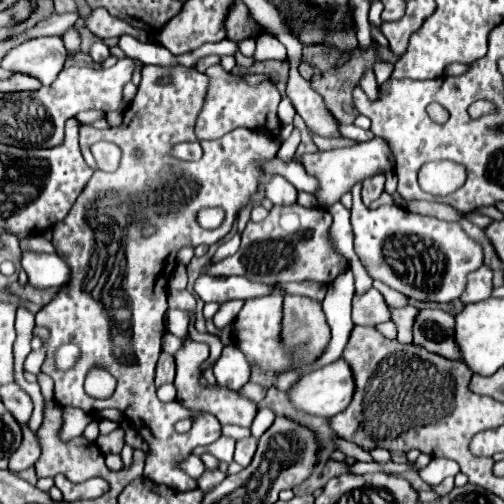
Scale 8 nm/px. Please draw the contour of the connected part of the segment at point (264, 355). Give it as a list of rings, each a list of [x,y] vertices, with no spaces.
[[[262,296],[246,300],[244,308],[236,316],[236,344],[242,348],[252,366],[262,366],[266,370],[284,372],[292,360],[286,356],[284,346],[280,344],[280,318],[282,318],[282,296]]]

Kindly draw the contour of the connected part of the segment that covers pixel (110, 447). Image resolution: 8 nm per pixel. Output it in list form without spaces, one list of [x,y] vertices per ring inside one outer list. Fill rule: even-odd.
[[[114,430],[110,434],[98,434],[96,438],[96,446],[106,452],[106,454],[120,454],[122,446],[124,446],[124,430]]]

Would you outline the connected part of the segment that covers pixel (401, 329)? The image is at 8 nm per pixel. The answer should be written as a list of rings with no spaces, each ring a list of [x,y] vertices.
[[[412,304],[402,306],[402,308],[390,308],[392,322],[398,328],[398,340],[402,344],[412,344],[412,320],[416,318],[416,312],[418,308]]]

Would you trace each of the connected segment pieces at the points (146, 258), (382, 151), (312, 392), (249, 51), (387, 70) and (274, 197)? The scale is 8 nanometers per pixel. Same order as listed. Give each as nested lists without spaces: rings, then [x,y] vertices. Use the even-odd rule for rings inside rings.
[[[144,66],[142,70],[142,82],[138,86],[138,92],[130,106],[124,110],[124,122],[118,128],[106,128],[96,130],[92,126],[80,126],[80,148],[84,154],[84,160],[94,168],[92,178],[76,198],[76,204],[68,212],[68,216],[54,224],[52,228],[52,244],[56,254],[70,266],[68,282],[56,292],[56,296],[36,314],[36,324],[46,326],[52,332],[48,358],[42,366],[42,372],[46,372],[54,380],[54,400],[60,406],[74,406],[82,408],[88,414],[94,414],[96,410],[104,408],[118,408],[136,428],[136,432],[148,442],[150,454],[146,458],[144,476],[154,480],[156,484],[164,484],[170,488],[176,488],[180,492],[198,488],[196,480],[184,474],[176,464],[186,458],[192,448],[196,446],[208,446],[216,442],[222,434],[222,426],[214,416],[200,414],[194,416],[192,430],[186,434],[178,434],[174,430],[174,424],[182,418],[188,418],[190,412],[184,410],[182,404],[164,404],[156,396],[154,388],[154,368],[162,350],[162,336],[166,332],[164,316],[168,310],[166,296],[168,296],[168,280],[176,266],[178,250],[184,246],[198,246],[198,244],[214,244],[220,242],[232,228],[236,212],[250,204],[250,194],[256,190],[258,176],[262,174],[258,168],[258,160],[262,158],[274,158],[280,142],[268,136],[260,136],[256,132],[248,132],[244,128],[238,128],[214,142],[200,142],[204,156],[198,162],[184,162],[170,156],[170,148],[180,142],[194,142],[194,124],[196,124],[196,112],[200,112],[200,104],[204,102],[204,92],[208,88],[208,78],[204,78],[196,68],[160,68],[160,66]],[[162,78],[170,78],[168,84],[162,84]],[[94,142],[114,142],[122,150],[122,160],[116,172],[102,172],[96,168],[94,156],[90,152],[90,146]],[[218,206],[224,210],[224,220],[220,228],[206,230],[198,224],[198,212],[202,208]],[[152,224],[156,232],[152,236],[142,236],[144,226]],[[64,344],[74,344],[80,350],[80,358],[70,370],[58,370],[54,364],[56,350]],[[92,366],[102,366],[110,374],[116,376],[118,386],[116,392],[106,400],[96,400],[84,392],[84,378],[86,372]]]
[[[372,138],[368,142],[358,142],[348,148],[336,148],[336,150],[326,150],[326,152],[314,152],[314,154],[304,154],[302,158],[294,158],[304,166],[304,170],[318,180],[318,190],[314,192],[318,204],[322,208],[330,208],[340,200],[342,194],[350,192],[356,182],[362,178],[374,176],[374,174],[384,174],[394,168],[394,154],[390,144],[384,138]]]
[[[338,358],[332,364],[322,366],[314,372],[306,374],[302,380],[298,380],[296,386],[288,392],[288,398],[298,410],[304,410],[304,412],[314,414],[314,416],[332,418],[338,412],[348,408],[348,404],[352,402],[354,390],[356,390],[356,386],[354,386],[354,378],[352,378],[352,368],[348,366],[348,362],[344,358]]]
[[[258,24],[258,32],[254,32],[254,34],[250,34],[248,38],[244,38],[240,44],[238,44],[238,48],[240,48],[240,52],[244,54],[244,56],[252,56],[254,54],[254,48],[256,48],[256,40],[262,36],[262,34],[270,34],[270,30],[266,30],[266,28],[262,28],[260,24]]]
[[[380,58],[374,60],[374,74],[376,74],[378,84],[382,84],[382,80],[388,80],[390,74],[392,74],[392,70],[394,70],[394,64],[392,62],[384,62]]]
[[[272,176],[266,184],[266,198],[274,204],[294,204],[296,202],[296,188],[282,176]]]

